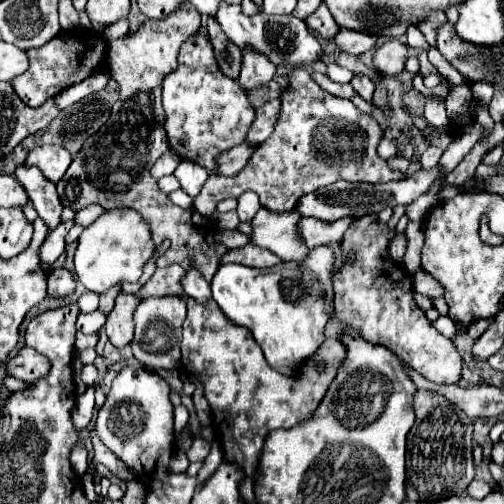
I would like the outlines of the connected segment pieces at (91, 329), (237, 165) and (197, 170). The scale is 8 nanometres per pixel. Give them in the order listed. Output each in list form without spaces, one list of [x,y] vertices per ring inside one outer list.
[[[93,311],[93,313],[79,313],[77,317],[76,328],[83,333],[95,333],[105,325],[107,315],[101,311]]]
[[[241,143],[241,145],[225,151],[223,155],[217,157],[217,163],[219,163],[217,173],[219,175],[237,175],[247,165],[251,151],[255,151],[255,147],[251,147],[249,143]]]
[[[183,161],[177,169],[175,169],[175,177],[179,179],[181,183],[181,189],[191,195],[191,197],[197,197],[203,189],[203,183],[207,181],[209,173],[199,167],[197,163],[191,163],[191,161]]]

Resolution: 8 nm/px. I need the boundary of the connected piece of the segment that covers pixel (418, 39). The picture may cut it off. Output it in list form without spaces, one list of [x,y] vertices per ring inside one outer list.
[[[415,25],[411,29],[407,29],[407,45],[415,47],[415,49],[429,49],[429,45],[425,41],[425,35]]]

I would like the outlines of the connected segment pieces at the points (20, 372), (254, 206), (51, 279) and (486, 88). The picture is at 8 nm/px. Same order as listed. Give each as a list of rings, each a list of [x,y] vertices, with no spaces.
[[[23,347],[23,349],[17,353],[17,357],[13,357],[13,359],[9,361],[7,371],[9,371],[13,377],[17,377],[17,379],[35,383],[35,381],[39,381],[39,379],[43,379],[43,377],[47,375],[47,371],[49,371],[49,359],[43,357],[43,355],[39,355],[39,353],[37,353],[35,349],[31,349],[31,347]]]
[[[245,191],[237,201],[239,201],[239,205],[237,205],[239,219],[251,219],[261,209],[259,197],[253,191]]]
[[[58,268],[52,271],[47,278],[47,295],[57,299],[57,297],[67,297],[75,293],[75,277],[69,269]]]
[[[475,83],[471,87],[471,91],[473,91],[473,97],[479,99],[481,103],[491,103],[491,99],[493,99],[493,87],[487,83]]]

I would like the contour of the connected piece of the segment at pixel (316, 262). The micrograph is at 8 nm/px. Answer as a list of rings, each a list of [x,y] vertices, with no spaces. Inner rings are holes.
[[[317,247],[311,251],[311,259],[299,267],[271,267],[271,269],[253,269],[243,265],[221,265],[211,281],[213,299],[235,325],[247,327],[259,347],[265,353],[265,359],[277,371],[285,375],[295,375],[297,367],[313,355],[323,343],[323,329],[327,325],[329,303],[333,299],[331,275],[335,273],[335,257],[329,247]],[[279,269],[279,277],[261,277]]]

